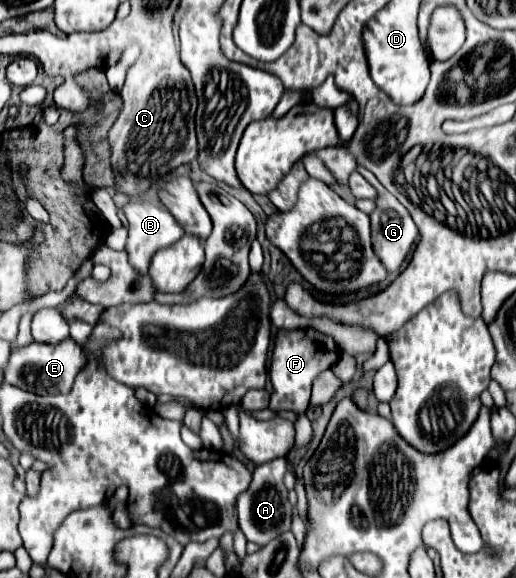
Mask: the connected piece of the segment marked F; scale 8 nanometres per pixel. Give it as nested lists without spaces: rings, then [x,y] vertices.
[[[309,328],[305,330],[279,330],[273,356],[271,356],[271,368],[269,378],[273,384],[273,394],[269,408],[271,410],[293,410],[293,412],[307,412],[309,400],[311,400],[311,384],[317,378],[319,372],[325,368],[331,368],[331,364],[339,358],[337,344],[331,336],[325,336],[321,332],[313,332]]]

